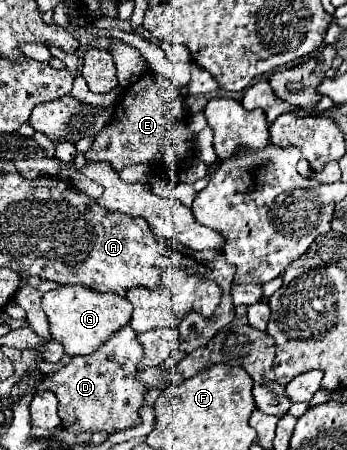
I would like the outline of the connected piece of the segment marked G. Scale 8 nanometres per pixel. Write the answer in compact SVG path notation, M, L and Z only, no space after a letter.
M58 286L42 296L42 308L50 322L50 334L52 340L60 342L64 346L64 352L70 356L88 354L94 352L102 340L106 340L110 334L120 330L130 322L130 302L122 294L98 294L84 286Z

